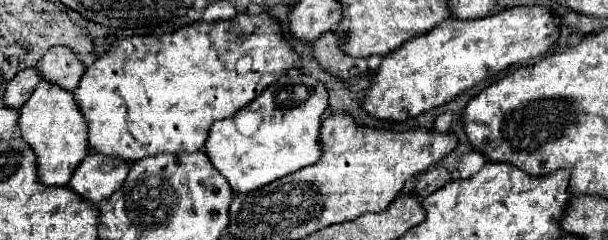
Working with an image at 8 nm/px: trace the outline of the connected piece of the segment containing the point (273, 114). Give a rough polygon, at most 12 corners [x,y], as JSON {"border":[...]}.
{"border":[[290,71],[234,117],[206,155],[232,193],[320,159],[328,93]]}

